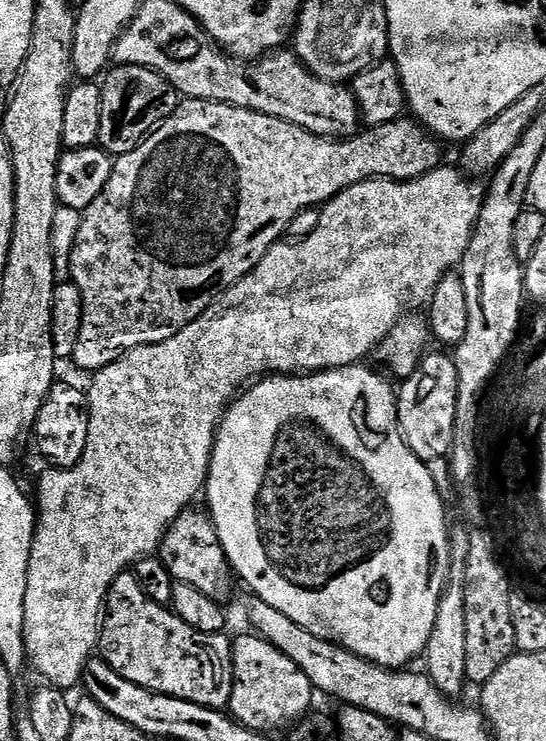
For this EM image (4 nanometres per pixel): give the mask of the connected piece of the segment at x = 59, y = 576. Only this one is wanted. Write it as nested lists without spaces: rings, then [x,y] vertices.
[[[456,166],[435,168],[416,180],[358,182],[358,186],[342,190],[333,200],[323,205],[320,224],[309,236],[288,242],[292,244],[281,242],[272,245],[272,249],[262,258],[262,262],[258,262],[258,266],[254,266],[254,270],[250,270],[250,274],[246,274],[234,286],[226,289],[203,314],[194,318],[194,322],[178,330],[174,338],[166,338],[166,342],[138,346],[122,354],[114,362],[110,362],[110,366],[106,366],[91,377],[92,385],[87,385],[86,388],[90,418],[90,434],[86,438],[86,450],[74,466],[49,467],[48,472],[41,474],[36,496],[34,494],[36,532],[33,534],[27,575],[24,636],[27,663],[44,679],[41,681],[64,690],[69,690],[68,688],[74,687],[75,684],[77,687],[83,681],[84,667],[93,659],[100,642],[100,629],[106,611],[108,591],[114,578],[129,571],[137,560],[153,555],[164,541],[164,533],[169,526],[191,505],[188,503],[199,492],[201,495],[205,491],[208,483],[208,467],[212,461],[212,447],[216,445],[216,432],[220,428],[220,420],[241,389],[249,382],[269,374],[327,372],[330,368],[345,368],[351,364],[367,361],[367,356],[371,357],[375,353],[376,347],[382,343],[386,334],[390,334],[390,330],[394,330],[396,323],[411,309],[408,307],[411,304],[427,305],[436,292],[440,279],[447,272],[453,271],[463,260],[470,246],[470,238],[476,229],[478,214],[484,205],[485,191],[483,183],[473,182]]]

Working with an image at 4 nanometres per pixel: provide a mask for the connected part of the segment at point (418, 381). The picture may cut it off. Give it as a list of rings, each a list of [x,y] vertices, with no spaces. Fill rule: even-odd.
[[[436,352],[425,355],[414,374],[410,374],[403,381],[404,385],[399,385],[396,405],[398,406],[398,422],[400,423],[400,433],[404,435],[406,446],[417,458],[425,462],[440,460],[449,455],[454,443],[454,417],[456,415],[456,362],[451,355],[443,356]]]

